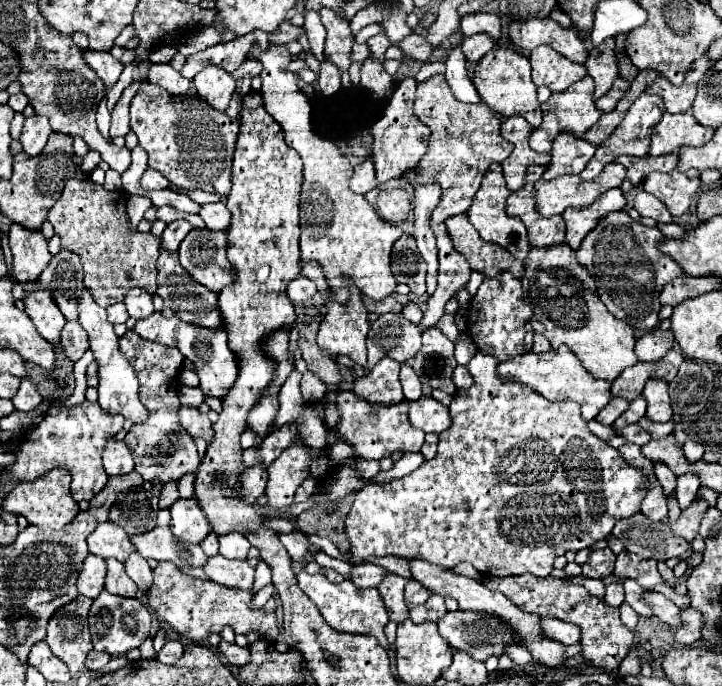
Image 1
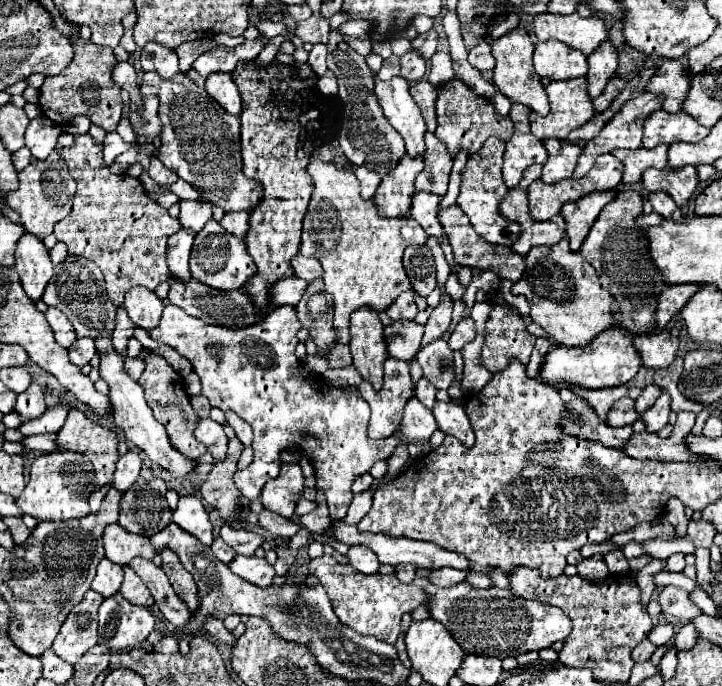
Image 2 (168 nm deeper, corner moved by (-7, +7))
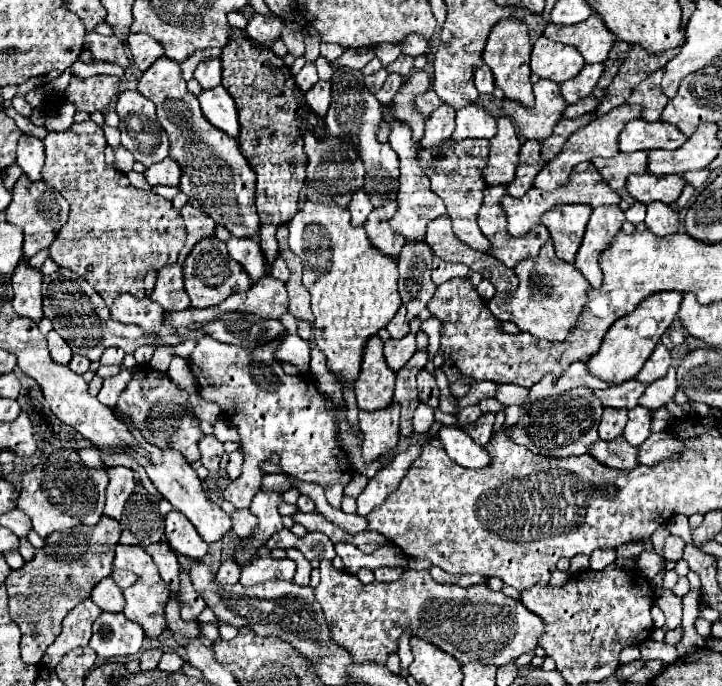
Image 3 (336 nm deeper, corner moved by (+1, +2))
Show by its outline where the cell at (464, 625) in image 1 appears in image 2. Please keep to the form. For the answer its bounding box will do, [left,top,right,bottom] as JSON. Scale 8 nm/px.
[309,554,571,660]

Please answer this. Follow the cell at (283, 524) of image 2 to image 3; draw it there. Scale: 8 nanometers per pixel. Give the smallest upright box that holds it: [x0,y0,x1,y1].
[231,509,257,537]

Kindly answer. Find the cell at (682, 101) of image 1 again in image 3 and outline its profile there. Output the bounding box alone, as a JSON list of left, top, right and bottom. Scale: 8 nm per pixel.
[627,69,669,121]

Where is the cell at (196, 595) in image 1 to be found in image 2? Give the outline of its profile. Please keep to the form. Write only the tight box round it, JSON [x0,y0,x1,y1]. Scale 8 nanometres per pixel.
[159,548,199,612]

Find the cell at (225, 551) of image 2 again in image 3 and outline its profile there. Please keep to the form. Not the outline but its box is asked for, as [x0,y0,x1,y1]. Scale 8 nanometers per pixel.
[217,557,241,583]

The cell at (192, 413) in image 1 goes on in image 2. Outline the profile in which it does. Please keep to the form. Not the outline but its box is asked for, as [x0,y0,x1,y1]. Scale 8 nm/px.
[195,418,229,464]

